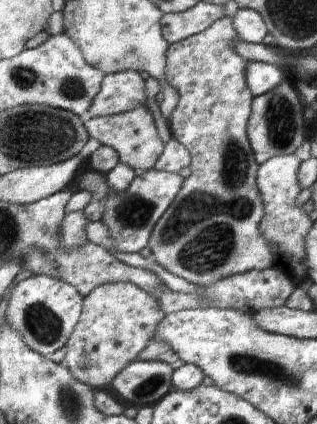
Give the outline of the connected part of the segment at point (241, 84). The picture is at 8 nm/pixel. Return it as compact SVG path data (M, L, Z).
M222 16L218 21L215 21L208 29L201 31L199 34L187 37L183 42L176 42L168 47L166 73L168 85L175 89L180 96L180 101L176 111L171 115L168 121L172 138L177 139L182 146L188 149L191 153L192 162L191 175L184 179L183 189L177 198L168 208L168 211L156 224L155 230L152 232L151 242L148 244L152 252L152 259L159 265L165 268L168 272L179 276L187 282L198 286L211 286L213 283L220 281L222 278L227 278L236 274L245 273L250 270L267 270L273 267L273 251L272 245L267 243L259 234L259 223L264 217L264 206L262 203L259 185L256 183L256 175L259 173L260 165L256 163L255 153L252 151L251 141L248 139L248 124L252 118L252 104L255 102L255 95L248 89L246 79L246 71L248 70L248 62L242 59L235 52L235 43L240 39L239 32L233 24L232 17Z

